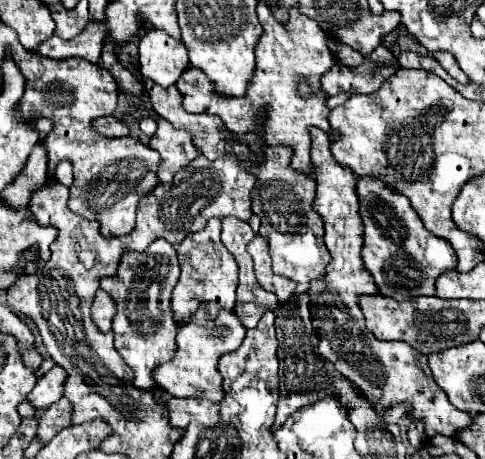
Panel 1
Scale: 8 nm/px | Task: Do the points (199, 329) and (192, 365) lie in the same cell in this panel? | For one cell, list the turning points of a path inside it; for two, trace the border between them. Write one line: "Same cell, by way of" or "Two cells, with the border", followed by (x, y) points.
Same cell, by way of (194, 347)

